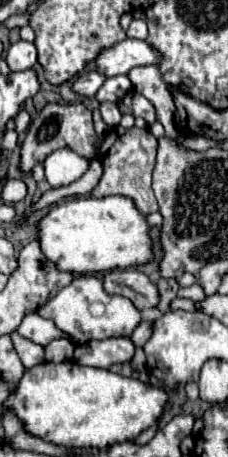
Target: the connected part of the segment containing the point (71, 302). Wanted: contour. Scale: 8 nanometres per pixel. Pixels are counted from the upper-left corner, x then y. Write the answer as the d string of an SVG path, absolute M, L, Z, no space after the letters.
M78 276L62 288L52 300L48 300L38 314L42 318L50 318L56 322L58 328L72 336L74 344L102 340L102 338L116 338L116 336L132 336L134 328L140 324L140 312L136 306L124 296L106 294L102 288L102 280L96 276Z

